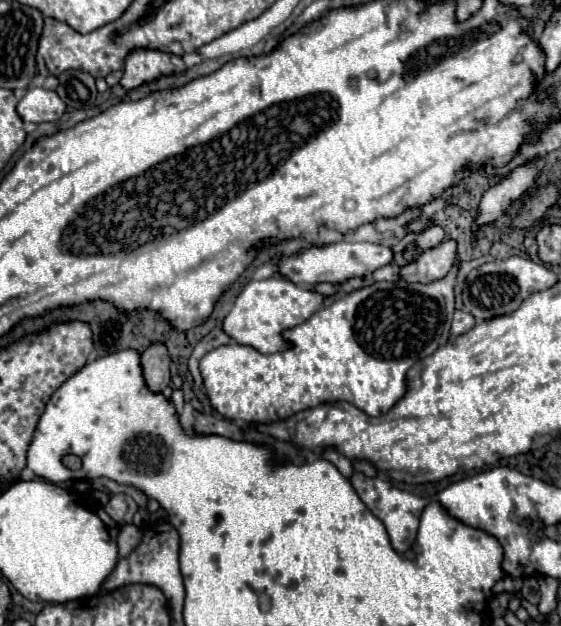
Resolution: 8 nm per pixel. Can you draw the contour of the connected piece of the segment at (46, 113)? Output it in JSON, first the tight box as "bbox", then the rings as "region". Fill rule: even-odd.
{"bbox":[16,87,66,123],"region":[[[44,87],[28,89],[16,107],[22,121],[30,121],[30,123],[58,121],[64,115],[64,109],[66,105],[56,95],[56,91],[48,91]]]}

